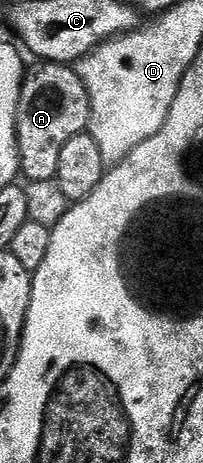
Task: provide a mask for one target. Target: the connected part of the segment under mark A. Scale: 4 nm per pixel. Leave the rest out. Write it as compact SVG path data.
M40 63L37 66L37 69L27 70L18 99L18 115L16 116L20 173L25 182L53 180L58 171L58 159L62 156L62 147L66 147L66 142L74 139L74 135L85 132L90 119L88 92L75 68L64 63Z

